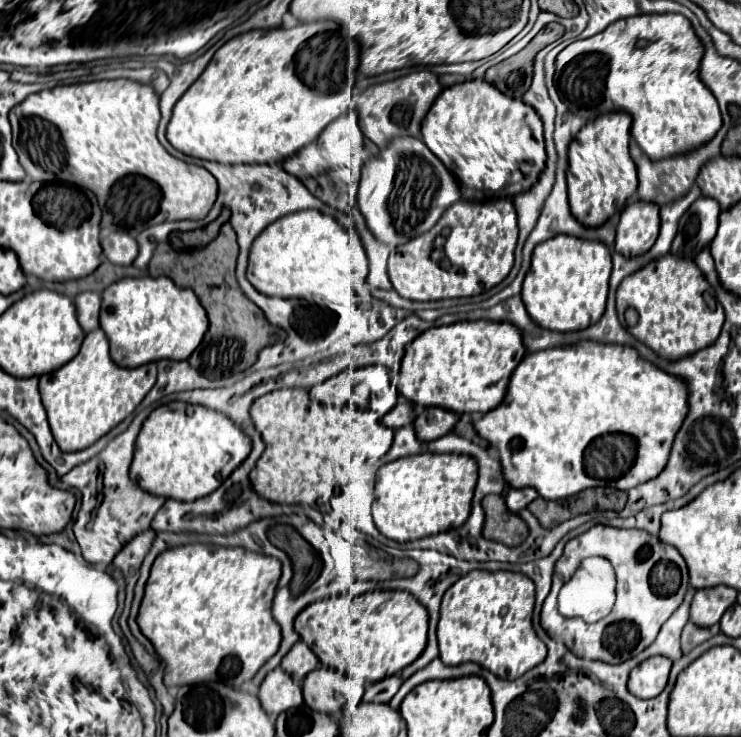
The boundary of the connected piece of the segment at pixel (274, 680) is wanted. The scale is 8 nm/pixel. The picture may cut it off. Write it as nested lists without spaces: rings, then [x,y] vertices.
[[[276,667],[264,677],[258,699],[262,703],[262,709],[270,715],[270,719],[280,715],[282,711],[296,709],[304,703],[300,685],[296,685],[292,677],[282,671],[282,667]]]

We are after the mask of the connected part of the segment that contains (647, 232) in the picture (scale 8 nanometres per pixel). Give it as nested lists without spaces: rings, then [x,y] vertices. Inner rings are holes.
[[[626,205],[616,227],[614,249],[624,257],[644,255],[656,241],[660,215],[656,205]]]

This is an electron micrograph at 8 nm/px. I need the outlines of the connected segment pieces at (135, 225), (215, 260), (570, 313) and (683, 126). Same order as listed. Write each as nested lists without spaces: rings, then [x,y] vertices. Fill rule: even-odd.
[[[112,79],[112,81],[92,81],[92,83],[76,83],[76,85],[58,85],[54,89],[44,89],[38,91],[30,97],[26,97],[22,103],[18,103],[12,111],[10,111],[10,125],[12,125],[12,145],[18,153],[18,161],[24,167],[26,175],[32,181],[52,181],[52,177],[80,185],[82,189],[90,189],[96,199],[98,205],[102,209],[102,229],[108,231],[124,231],[132,237],[140,235],[144,229],[164,223],[164,221],[182,221],[182,219],[204,219],[208,215],[208,211],[212,209],[214,201],[216,201],[216,193],[218,193],[218,185],[216,179],[202,167],[186,163],[182,159],[176,159],[172,155],[166,153],[166,149],[160,145],[160,141],[156,139],[156,129],[158,129],[158,121],[160,121],[160,95],[150,87],[150,85],[140,85],[136,81],[130,79]]]
[[[224,223],[220,235],[214,241],[210,241],[204,249],[194,253],[182,253],[174,251],[166,243],[160,243],[156,245],[154,255],[148,263],[150,277],[166,275],[168,279],[176,281],[176,285],[190,287],[200,299],[200,305],[206,309],[210,319],[210,329],[206,331],[204,341],[198,345],[196,353],[188,357],[188,363],[210,381],[250,369],[256,363],[258,353],[270,343],[270,331],[272,331],[272,325],[266,321],[264,313],[252,301],[240,295],[240,291],[236,289],[238,287],[234,279],[236,261],[228,259],[228,275],[226,275],[226,257],[230,253],[238,253],[238,243],[230,223]]]
[[[554,237],[534,249],[532,265],[524,277],[520,297],[530,319],[542,329],[560,333],[580,331],[602,317],[610,271],[612,257],[604,243],[580,241],[578,237]]]
[[[636,15],[612,23],[604,33],[590,39],[580,39],[564,47],[556,57],[554,85],[568,111],[584,123],[610,113],[624,111],[632,117],[632,135],[650,161],[660,161],[674,155],[686,155],[692,149],[708,143],[722,127],[720,109],[710,89],[700,81],[700,57],[704,47],[696,37],[690,21],[682,15]]]

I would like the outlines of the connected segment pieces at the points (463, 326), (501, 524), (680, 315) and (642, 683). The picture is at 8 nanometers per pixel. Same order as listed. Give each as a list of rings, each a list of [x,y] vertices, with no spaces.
[[[462,321],[446,327],[432,327],[406,345],[394,387],[412,405],[442,407],[462,413],[486,413],[500,405],[512,369],[526,355],[520,331],[508,323]]]
[[[486,495],[482,499],[482,509],[486,515],[482,535],[486,539],[516,547],[528,537],[526,523],[516,513],[508,513],[502,495]]]
[[[664,255],[652,263],[648,263],[646,267],[642,267],[640,271],[628,275],[618,291],[616,291],[616,311],[618,311],[618,319],[624,325],[624,311],[628,307],[636,309],[638,313],[638,323],[634,327],[626,327],[628,333],[632,333],[640,343],[644,343],[646,347],[650,347],[658,357],[668,359],[668,361],[676,361],[682,357],[688,357],[708,345],[712,345],[724,325],[724,309],[718,307],[718,303],[714,301],[714,297],[704,297],[708,293],[710,285],[704,279],[704,275],[700,273],[700,269],[696,267],[694,261],[690,259],[680,259],[674,255]]]
[[[652,657],[642,661],[642,665],[634,667],[628,677],[628,691],[636,695],[638,699],[652,699],[662,693],[668,673],[670,673],[672,661],[666,657]]]

